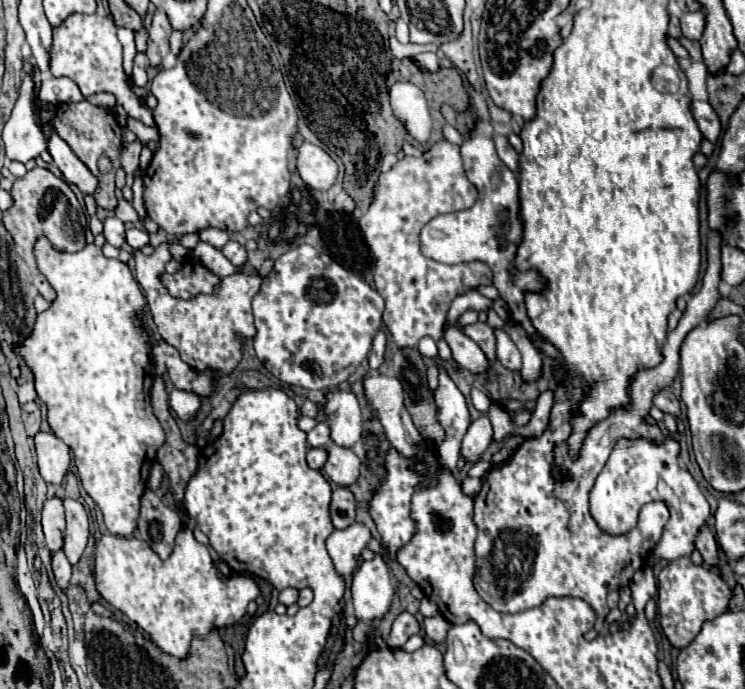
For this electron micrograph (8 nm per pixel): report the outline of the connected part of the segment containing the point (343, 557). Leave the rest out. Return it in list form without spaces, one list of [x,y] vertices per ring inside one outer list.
[[[354,523],[346,529],[334,529],[326,541],[326,547],[340,575],[350,575],[356,569],[360,553],[370,539],[370,529],[362,523]]]

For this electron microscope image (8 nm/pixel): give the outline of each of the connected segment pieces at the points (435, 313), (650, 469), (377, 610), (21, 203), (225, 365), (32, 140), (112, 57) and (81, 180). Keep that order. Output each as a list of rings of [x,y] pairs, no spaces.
[[[450,141],[436,143],[422,157],[404,157],[388,173],[380,173],[374,201],[358,223],[376,257],[374,285],[386,303],[384,323],[396,347],[414,347],[422,337],[442,339],[450,301],[482,283],[492,283],[490,267],[482,261],[470,261],[466,269],[466,265],[438,263],[420,251],[420,231],[430,219],[468,209],[476,197],[478,193],[464,173],[460,147]]]
[[[620,439],[612,451],[606,467],[598,475],[594,489],[590,491],[590,513],[596,523],[612,535],[626,533],[636,525],[638,511],[644,503],[664,501],[670,511],[670,521],[666,523],[662,541],[652,551],[650,563],[658,559],[678,559],[694,551],[694,539],[698,529],[706,523],[710,515],[710,505],[686,469],[678,467],[680,445],[674,439],[666,439],[664,445],[652,445],[644,439],[626,441]]]
[[[376,553],[374,559],[364,561],[354,571],[350,591],[354,611],[360,621],[374,621],[384,617],[392,603],[394,587],[390,583],[390,569],[380,553]]]
[[[34,167],[24,177],[14,179],[14,185],[12,185],[10,193],[14,197],[14,205],[8,211],[4,211],[4,225],[12,233],[16,245],[20,245],[24,249],[24,261],[32,269],[32,277],[34,277],[32,283],[36,285],[36,289],[40,291],[40,295],[46,301],[52,301],[54,299],[54,289],[50,287],[50,283],[46,281],[46,277],[38,271],[38,267],[34,263],[32,243],[36,241],[38,235],[46,235],[58,251],[70,251],[72,253],[72,251],[82,249],[86,245],[84,233],[88,229],[84,209],[78,203],[70,185],[66,181],[62,181],[60,177],[56,177],[52,171],[44,169],[44,167]]]
[[[177,240],[166,241],[154,249],[148,257],[142,251],[134,253],[136,279],[144,289],[148,299],[148,307],[156,325],[156,333],[172,345],[184,363],[188,363],[196,371],[212,371],[214,379],[230,375],[238,363],[242,361],[242,341],[254,337],[254,319],[250,303],[260,289],[262,279],[258,275],[234,273],[224,277],[220,285],[210,295],[196,295],[194,299],[178,299],[168,293],[160,275],[164,273],[164,265],[171,260],[170,245]]]
[[[24,59],[22,65],[24,79],[20,85],[18,101],[14,105],[12,117],[4,125],[4,145],[6,145],[6,157],[12,161],[26,163],[30,159],[36,159],[42,151],[46,151],[46,139],[36,123],[34,115],[34,65],[32,59]]]
[[[98,13],[70,15],[58,29],[54,29],[54,43],[50,57],[52,57],[50,63],[52,75],[76,81],[84,97],[98,91],[108,91],[116,97],[116,103],[122,105],[132,119],[142,123],[154,123],[150,109],[140,105],[136,93],[128,83],[126,71],[122,67],[122,45],[116,37],[116,23],[110,17],[102,17]]]
[[[52,133],[52,139],[48,141],[48,151],[66,177],[66,181],[72,181],[84,195],[94,195],[98,189],[98,179],[92,175],[92,171],[72,153],[72,149],[62,141],[56,133]]]

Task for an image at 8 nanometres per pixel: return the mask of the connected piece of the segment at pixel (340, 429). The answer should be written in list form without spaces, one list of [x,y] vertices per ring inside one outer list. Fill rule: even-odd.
[[[326,391],[324,403],[326,423],[330,425],[330,437],[336,445],[352,447],[362,437],[362,413],[358,399],[352,391]]]

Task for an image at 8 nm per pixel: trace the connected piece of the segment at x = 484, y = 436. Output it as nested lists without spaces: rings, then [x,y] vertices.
[[[482,415],[480,419],[470,423],[470,427],[462,439],[460,455],[468,463],[476,463],[476,461],[480,461],[482,453],[488,449],[490,443],[492,443],[492,425],[490,425],[490,419],[486,415]]]

